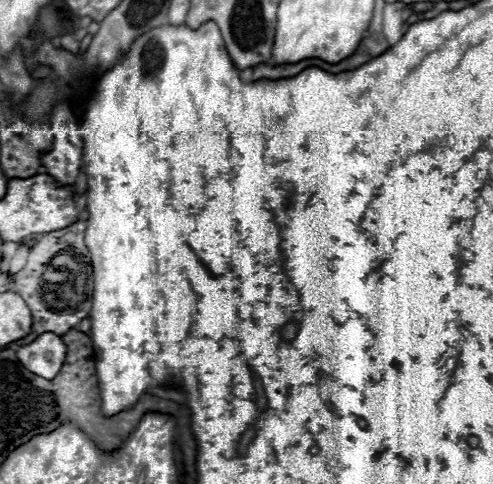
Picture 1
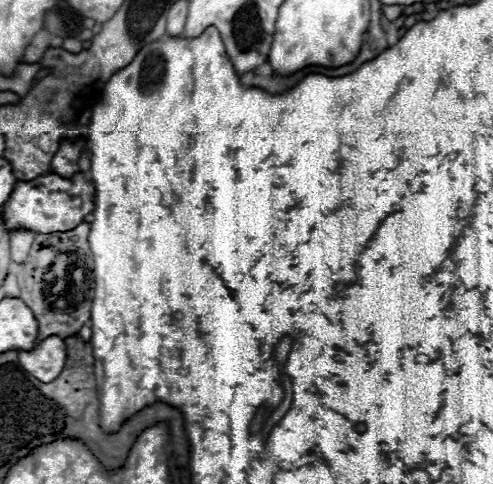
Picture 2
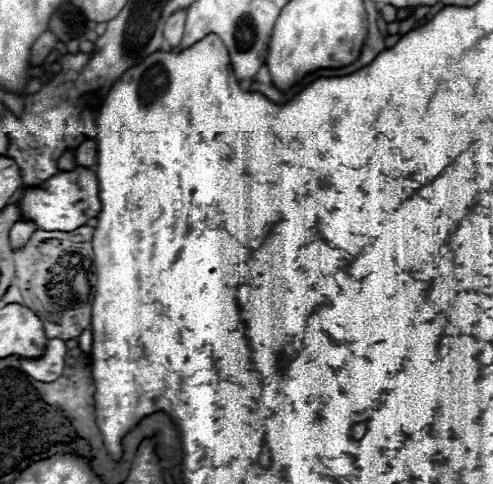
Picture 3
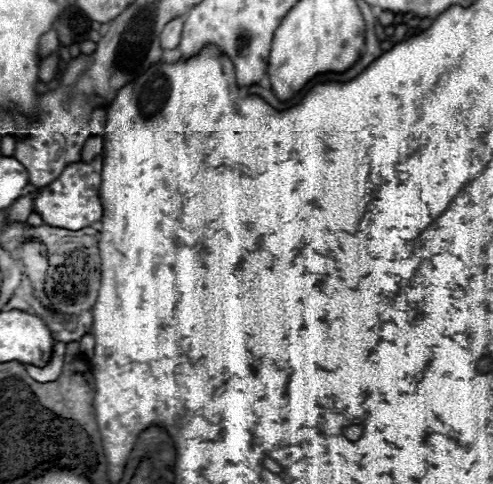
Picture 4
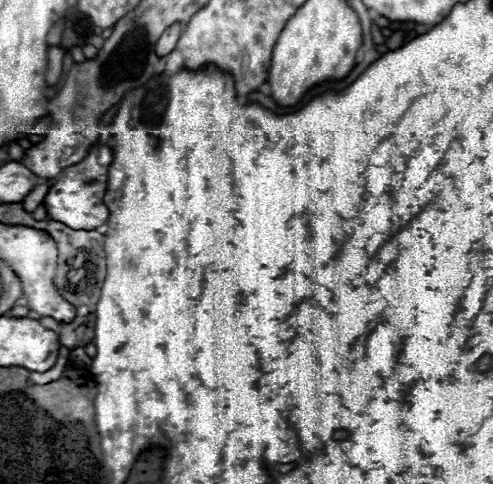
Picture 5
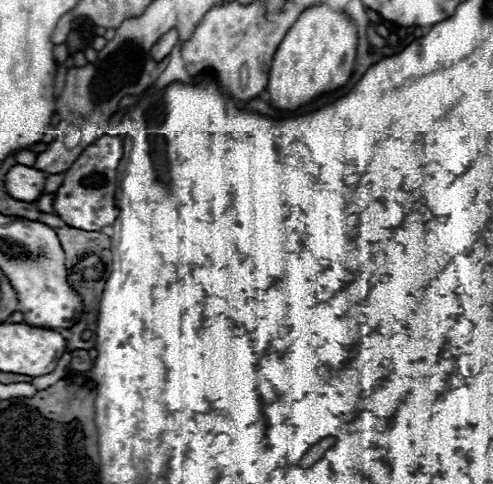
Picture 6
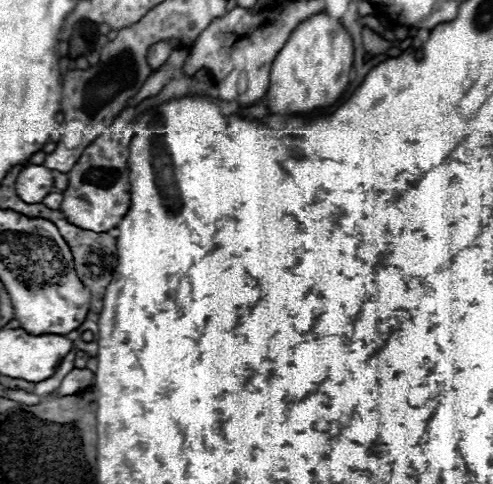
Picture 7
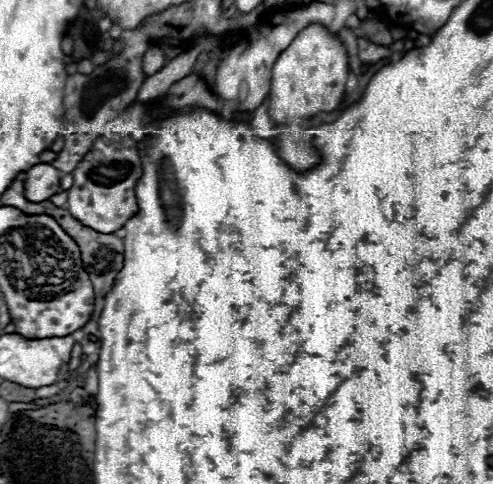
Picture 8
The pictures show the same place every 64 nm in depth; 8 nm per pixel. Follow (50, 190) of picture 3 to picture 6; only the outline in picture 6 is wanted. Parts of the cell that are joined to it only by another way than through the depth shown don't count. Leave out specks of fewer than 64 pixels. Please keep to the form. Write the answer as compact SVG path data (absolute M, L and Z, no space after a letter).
M104 134L94 144L90 144L76 164L64 172L62 186L54 192L54 212L72 228L84 228L88 232L98 232L102 226L110 226L118 210L114 206L116 190L116 166L122 158L122 140L120 136Z

